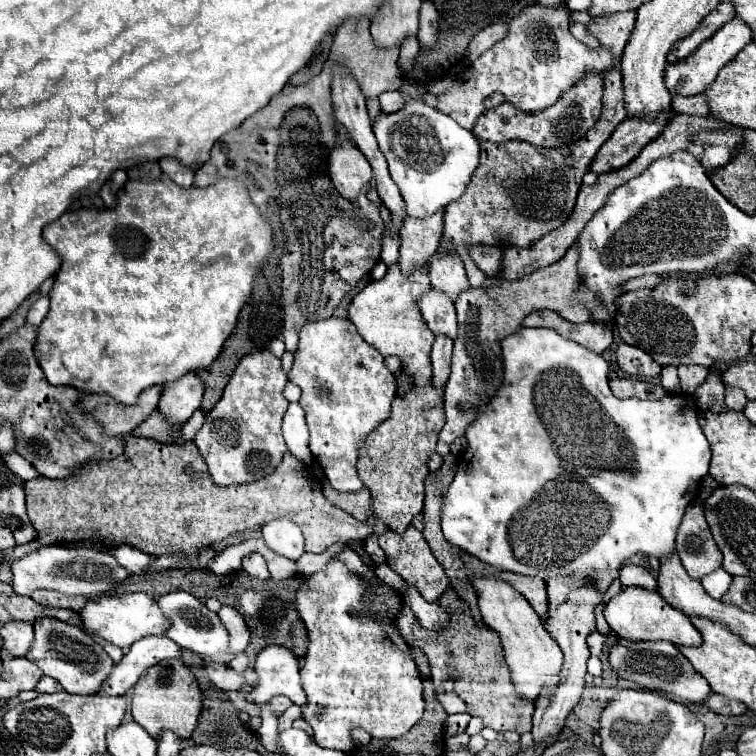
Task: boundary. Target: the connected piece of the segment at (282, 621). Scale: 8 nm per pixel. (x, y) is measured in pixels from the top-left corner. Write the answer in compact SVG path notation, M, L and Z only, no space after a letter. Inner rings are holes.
M193 569L193 571L181 571L181 589L183 591L193 591L195 597L201 597L201 599L207 599L207 589L211 593L217 593L215 597L223 603L223 605L231 605L235 607L241 617L245 619L249 631L251 631L251 641L245 649L245 653L249 655L249 667L247 671L243 673L247 683L251 687L257 685L257 673L255 669L251 667L251 661L255 661L255 655L267 647L267 645L281 645L281 647L287 647L287 649L293 649L293 653L297 657L303 657L307 653L307 629L303 625L303 619L299 617L297 609L295 609L295 591L299 589L301 585L301 577L295 575L295 577L289 577L289 579L283 579L283 581L273 581L273 579L267 579L267 581L259 581L257 577L251 577L247 575L243 569L239 569L237 573L233 575L207 575L207 569Z

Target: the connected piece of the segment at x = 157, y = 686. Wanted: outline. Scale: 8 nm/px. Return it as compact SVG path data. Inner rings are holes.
M165 659L147 669L133 687L131 711L133 719L151 735L157 737L163 729L175 731L179 737L191 737L203 709L203 695L191 669L181 659Z

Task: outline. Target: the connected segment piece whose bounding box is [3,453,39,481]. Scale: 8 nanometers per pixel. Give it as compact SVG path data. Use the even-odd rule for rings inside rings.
M17 453L5 455L3 461L5 461L5 465L11 469L11 473L17 475L19 479L23 479L23 481L29 481L29 479L33 479L33 477L39 475L39 473L35 471L35 467L29 465L29 463L27 463L21 455L17 455Z

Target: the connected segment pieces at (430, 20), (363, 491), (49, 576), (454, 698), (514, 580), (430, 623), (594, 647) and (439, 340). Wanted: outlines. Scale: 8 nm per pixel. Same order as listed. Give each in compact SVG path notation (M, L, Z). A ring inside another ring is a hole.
M423 1L423 5L421 5L417 39L425 47L433 47L437 41L437 11L435 11L433 1Z
M327 481L323 483L323 495L333 505L345 509L359 521L367 521L371 514L371 494L366 487L361 487L357 493L337 493Z
M47 545L19 559L13 555L3 555L1 563L11 565L11 573L13 573L11 585L19 595L31 595L37 589L51 589L51 591L61 591L65 595L97 597L97 595L113 593L115 587L123 585L129 579L129 573L117 563L117 559L113 559L113 555L87 547Z
M451 673L449 681L441 689L437 689L437 701L443 705L443 709L447 713L463 713L465 711L465 703L453 691L453 679L455 679L455 675Z
M501 573L499 575L503 581L511 583L511 587L515 587L535 609L535 613L539 617L545 617L547 613L547 591L545 591L545 581L543 579L535 579L535 577L525 577L525 575L517 575L517 573Z
M407 585L405 591L401 593L401 599L405 603L409 603L409 607L421 627L441 631L449 625L449 611L445 611L445 607L441 607L437 601L435 603L425 601L423 595L415 587Z
M593 631L593 633L589 633L589 639L587 639L587 645L589 645L589 649L591 649L591 655L601 655L601 649L603 649L603 645L605 645L605 635L603 633L599 633L599 631Z
M437 335L435 343L433 343L433 351L431 351L431 365L433 365L433 387L443 389L447 379L449 379L449 371L451 371L451 351L453 351L453 341L449 337Z

